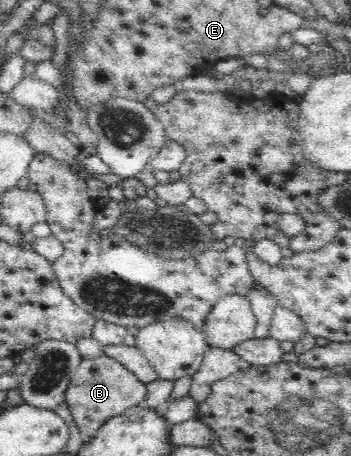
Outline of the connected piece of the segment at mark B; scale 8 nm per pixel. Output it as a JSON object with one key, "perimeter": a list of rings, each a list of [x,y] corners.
{"perimeter":[[[105,354],[83,358],[73,373],[64,394],[75,426],[85,439],[93,438],[101,425],[112,416],[119,416],[129,408],[145,405],[147,387],[135,373]]]}

